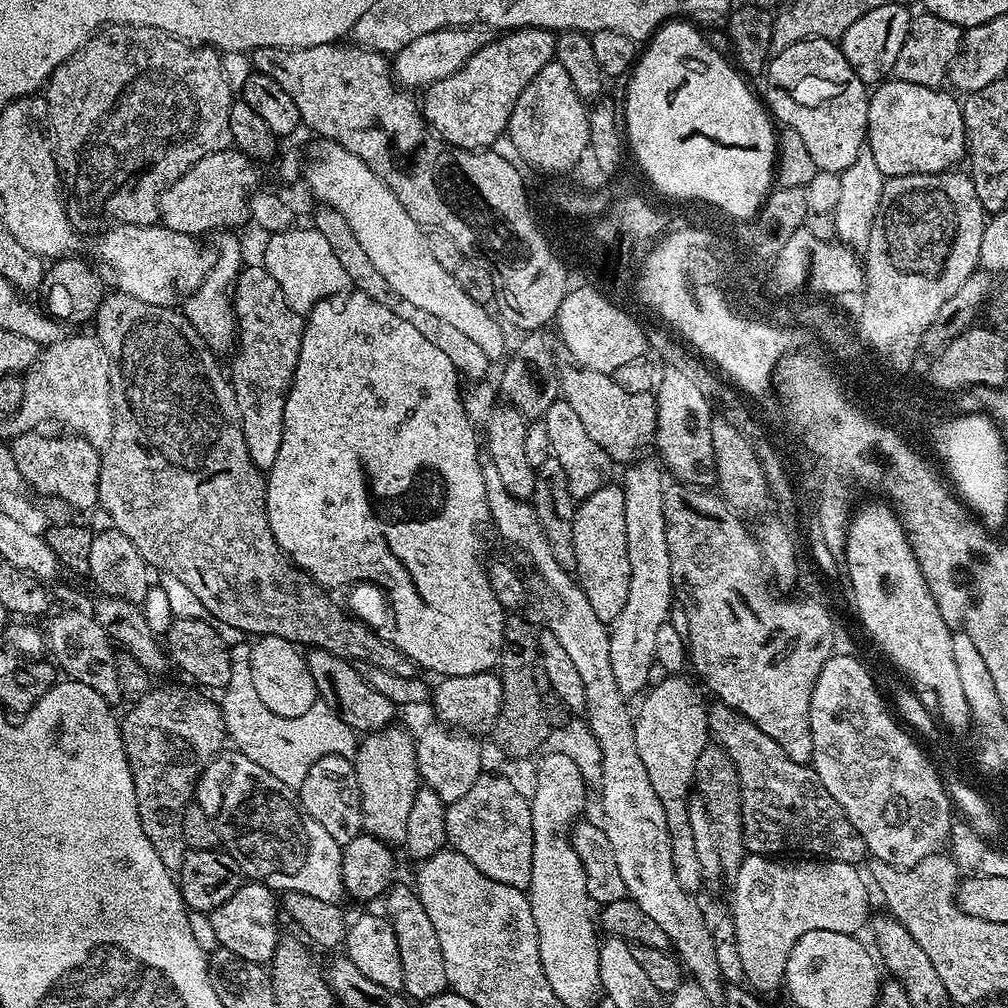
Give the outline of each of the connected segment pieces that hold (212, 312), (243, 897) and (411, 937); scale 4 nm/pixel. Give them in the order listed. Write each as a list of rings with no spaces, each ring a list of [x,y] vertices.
[[[224,230],[217,236],[220,237],[216,240],[212,267],[208,269],[204,281],[196,287],[196,291],[183,297],[182,311],[184,317],[194,326],[194,330],[198,330],[200,337],[208,343],[209,348],[217,354],[223,354],[228,347],[231,349],[238,340],[238,321],[232,310],[230,289],[236,283],[236,278],[240,275],[240,269],[245,260],[243,254],[240,253],[240,240],[236,234]]]
[[[244,882],[236,894],[231,895],[222,906],[211,912],[214,934],[218,934],[221,948],[238,954],[255,964],[267,965],[276,952],[276,946],[282,939],[278,915],[278,896],[265,884]]]
[[[393,883],[386,893],[387,900],[387,911],[390,913],[394,938],[398,938],[398,952],[402,958],[403,991],[417,1002],[449,991],[446,961],[442,958],[442,942],[438,942],[438,930],[434,930],[434,922],[430,922],[430,914],[426,914],[426,906],[422,906],[415,887],[411,883]]]

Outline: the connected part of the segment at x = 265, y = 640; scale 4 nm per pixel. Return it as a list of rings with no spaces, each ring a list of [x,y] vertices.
[[[261,636],[252,644],[250,674],[254,678],[254,690],[258,690],[258,698],[262,698],[274,714],[298,718],[298,714],[306,714],[306,710],[314,706],[318,698],[316,687],[304,657],[305,653],[297,645],[277,636]]]

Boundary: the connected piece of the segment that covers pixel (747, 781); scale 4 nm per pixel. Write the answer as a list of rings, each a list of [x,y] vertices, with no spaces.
[[[719,702],[708,709],[708,727],[715,741],[730,754],[742,786],[744,847],[749,853],[776,858],[779,852],[801,852],[804,858],[862,865],[870,853],[862,834],[834,802],[834,794],[822,786],[816,769],[794,762],[770,734],[762,734],[754,722]]]

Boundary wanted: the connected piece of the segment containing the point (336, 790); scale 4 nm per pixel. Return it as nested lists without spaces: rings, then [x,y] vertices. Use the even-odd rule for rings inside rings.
[[[326,755],[310,768],[298,790],[300,804],[315,821],[326,827],[327,833],[342,846],[361,835],[361,792],[357,782],[355,765],[344,756]]]

